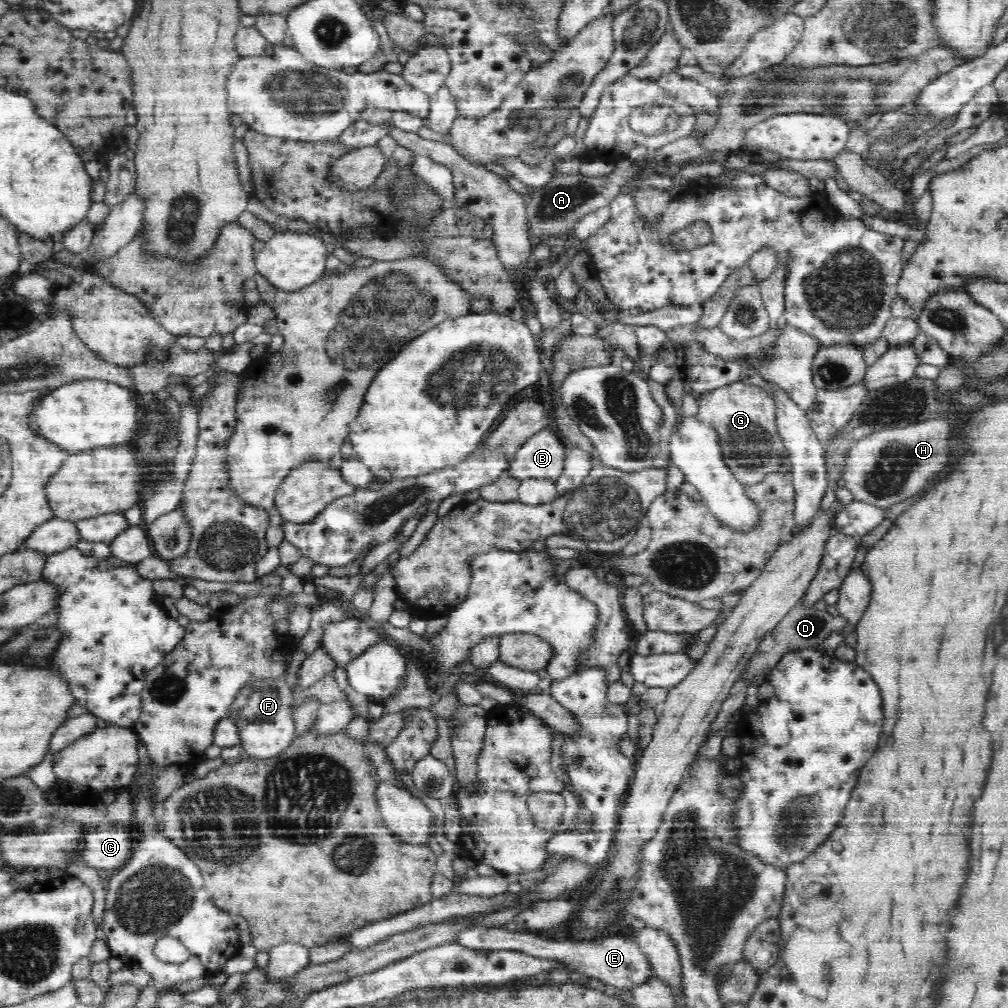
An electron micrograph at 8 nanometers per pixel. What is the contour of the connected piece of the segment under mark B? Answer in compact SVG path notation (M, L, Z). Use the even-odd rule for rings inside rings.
M553 428L541 430L515 453L509 477L520 480L550 480L555 484L563 472L564 448Z

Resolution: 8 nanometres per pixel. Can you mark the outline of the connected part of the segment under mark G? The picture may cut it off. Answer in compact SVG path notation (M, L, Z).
M742 381L714 389L697 398L697 415L720 432L726 465L742 485L757 484L770 472L782 468L781 455L786 450L778 434L776 404L761 387Z

